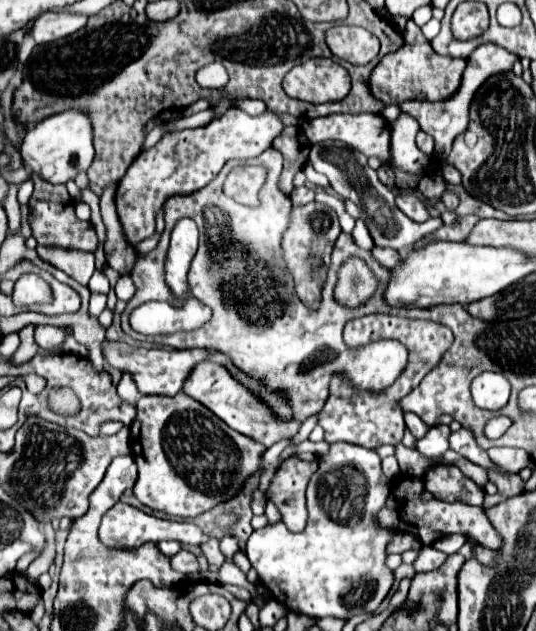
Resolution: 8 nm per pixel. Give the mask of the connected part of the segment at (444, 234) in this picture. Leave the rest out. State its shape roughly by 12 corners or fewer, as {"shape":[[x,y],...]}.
{"shape":[[457,216],[437,232],[419,240],[419,250],[437,240],[465,242],[479,222],[477,216]]}

